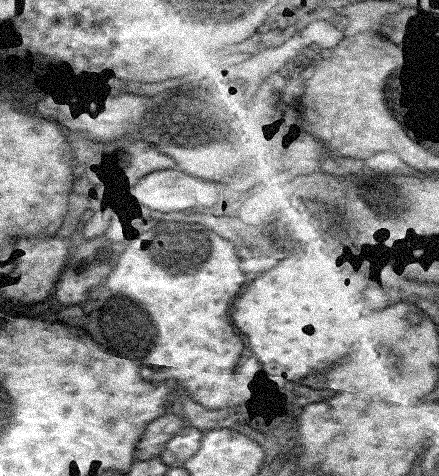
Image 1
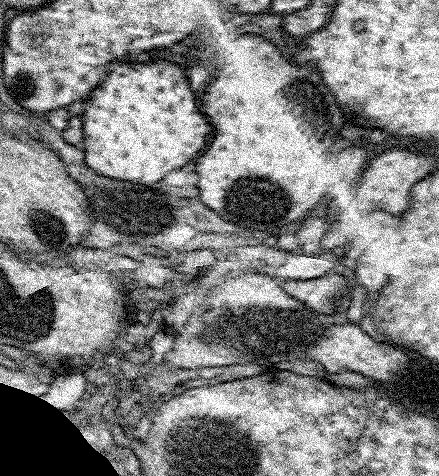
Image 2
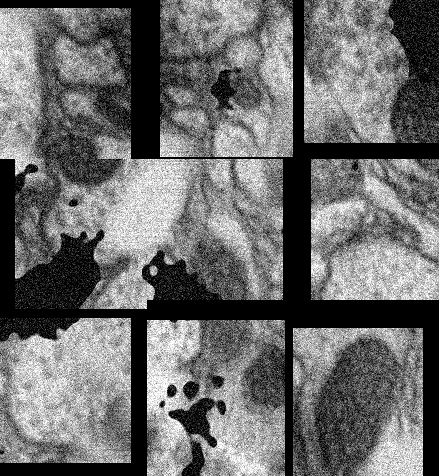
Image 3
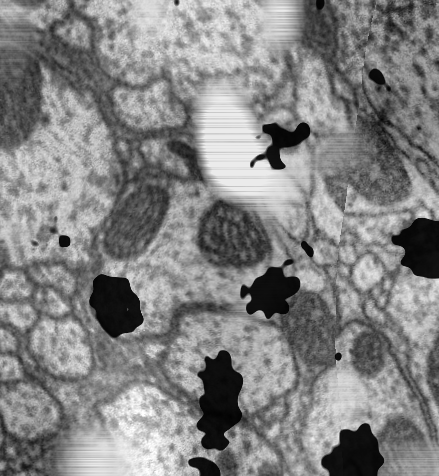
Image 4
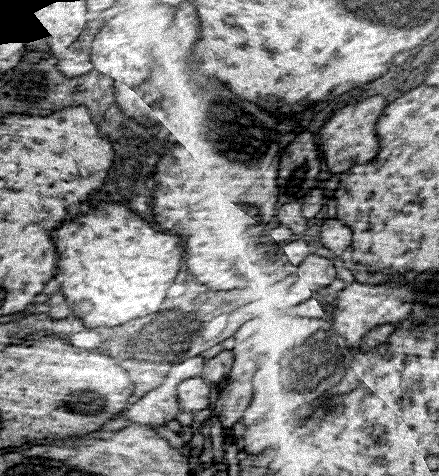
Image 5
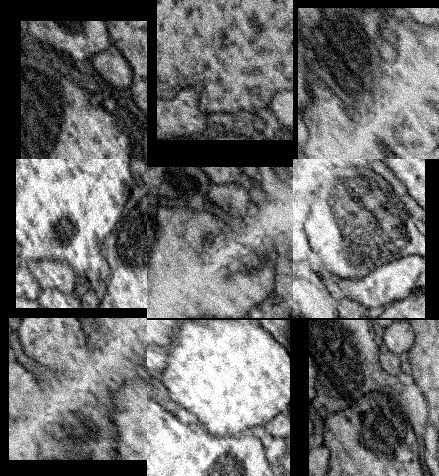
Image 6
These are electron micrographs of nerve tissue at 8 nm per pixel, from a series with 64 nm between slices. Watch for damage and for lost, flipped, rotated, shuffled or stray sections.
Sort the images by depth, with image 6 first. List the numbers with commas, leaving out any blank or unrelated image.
6, 3, 1, 4, 2, 5

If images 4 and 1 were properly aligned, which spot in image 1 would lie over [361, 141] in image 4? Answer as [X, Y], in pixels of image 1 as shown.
[182, 111]

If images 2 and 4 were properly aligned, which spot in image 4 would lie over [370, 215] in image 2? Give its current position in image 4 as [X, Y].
[179, 100]

